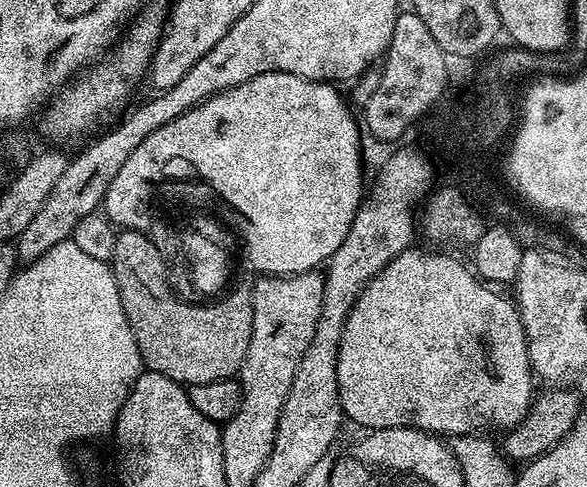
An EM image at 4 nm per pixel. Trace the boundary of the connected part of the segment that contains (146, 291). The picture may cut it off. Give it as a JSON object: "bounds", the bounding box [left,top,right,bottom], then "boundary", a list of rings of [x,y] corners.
{"bounds":[111,235,253,388],"boundary":[[[137,235],[116,236],[114,253],[111,260],[113,275],[117,279],[117,288],[121,294],[121,304],[125,310],[127,321],[137,338],[141,362],[148,370],[163,373],[163,377],[171,377],[171,381],[180,383],[186,388],[195,385],[207,385],[211,381],[234,378],[245,364],[247,349],[251,345],[251,329],[253,328],[253,301],[245,300],[245,294],[230,299],[229,304],[215,307],[213,310],[190,310],[189,307],[177,306],[165,287],[161,273],[160,259],[157,252],[145,239]]]}

